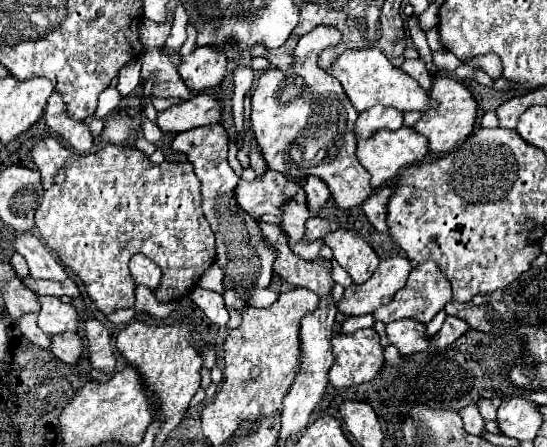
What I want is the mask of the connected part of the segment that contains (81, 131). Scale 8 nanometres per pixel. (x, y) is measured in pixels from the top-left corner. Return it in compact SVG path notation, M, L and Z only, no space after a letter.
M55 90L47 102L45 108L45 122L51 130L55 130L59 136L65 138L67 144L71 144L79 152L89 152L93 146L93 136L89 126L83 120L75 120L69 116L67 106L63 102L63 96Z

